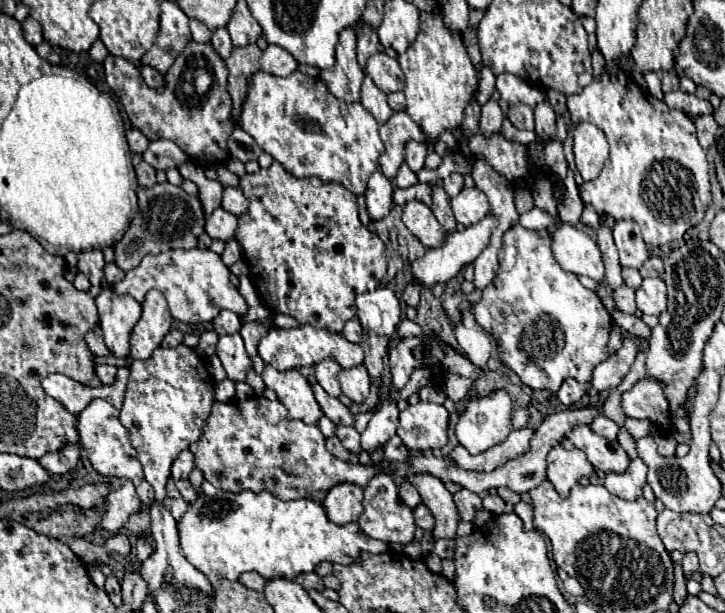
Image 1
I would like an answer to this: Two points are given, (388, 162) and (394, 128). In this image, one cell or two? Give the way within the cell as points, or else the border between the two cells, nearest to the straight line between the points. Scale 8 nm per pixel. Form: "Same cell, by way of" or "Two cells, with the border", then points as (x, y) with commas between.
Same cell, by way of (390, 164)

